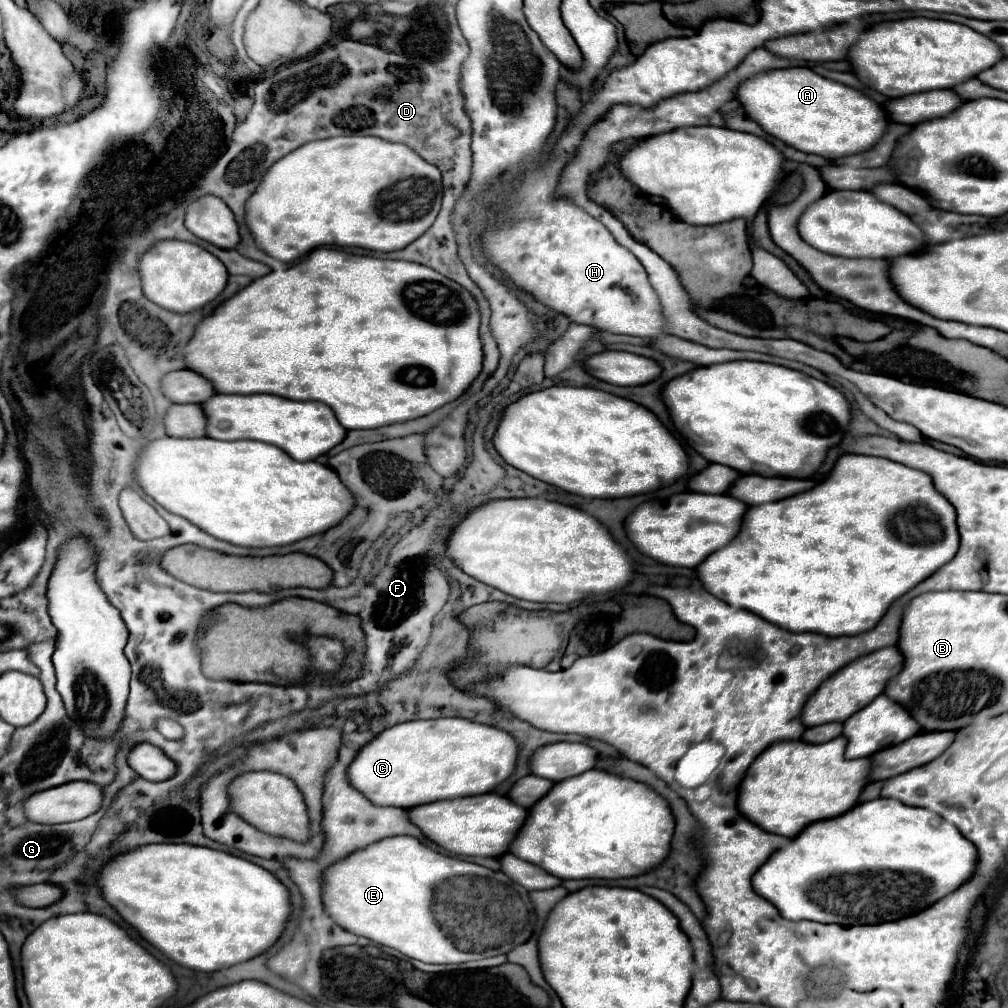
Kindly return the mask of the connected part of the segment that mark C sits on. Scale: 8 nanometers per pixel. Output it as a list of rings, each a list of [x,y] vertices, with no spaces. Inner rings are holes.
[[[465,718],[395,724],[367,742],[347,768],[347,780],[377,806],[411,808],[443,798],[487,794],[513,774],[517,742],[505,730]]]

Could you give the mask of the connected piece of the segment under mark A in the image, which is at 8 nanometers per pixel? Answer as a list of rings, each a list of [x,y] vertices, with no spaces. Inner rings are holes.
[[[783,68],[761,72],[741,82],[735,98],[769,136],[795,150],[817,154],[827,160],[869,150],[887,130],[887,116],[877,102],[855,88],[827,80],[811,68]]]

